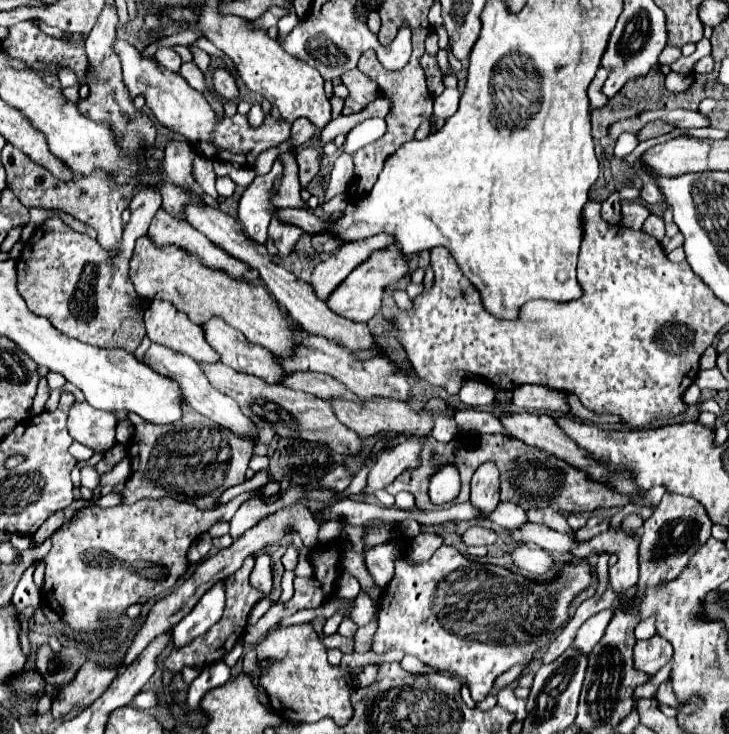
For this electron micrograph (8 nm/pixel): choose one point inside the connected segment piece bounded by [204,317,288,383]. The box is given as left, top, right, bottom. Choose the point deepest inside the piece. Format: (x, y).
(236, 351)

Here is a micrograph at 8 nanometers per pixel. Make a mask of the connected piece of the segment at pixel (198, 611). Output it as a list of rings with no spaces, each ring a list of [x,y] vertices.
[[[216,583],[204,597],[196,603],[196,607],[172,629],[174,647],[182,647],[192,643],[196,637],[204,635],[210,625],[214,625],[224,611],[224,585]]]

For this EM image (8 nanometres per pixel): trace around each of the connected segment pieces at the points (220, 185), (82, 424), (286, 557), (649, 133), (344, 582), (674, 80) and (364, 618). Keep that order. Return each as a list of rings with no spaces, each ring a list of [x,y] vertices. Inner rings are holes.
[[[218,177],[216,179],[216,189],[220,193],[220,197],[232,197],[236,183],[230,177]]]
[[[76,403],[70,409],[68,431],[74,441],[90,447],[94,453],[106,453],[116,445],[116,417],[88,403]]]
[[[290,545],[288,551],[286,551],[281,558],[281,562],[286,571],[293,571],[296,569],[296,565],[298,565],[298,551],[296,551],[296,547]]]
[[[652,121],[652,123],[648,123],[648,125],[646,125],[646,131],[642,131],[642,133],[640,133],[640,137],[650,139],[650,137],[666,135],[666,133],[670,133],[670,131],[674,131],[674,129],[676,129],[676,125],[672,125],[672,123],[664,123],[664,121]]]
[[[342,573],[342,577],[339,577],[336,593],[338,597],[354,599],[360,593],[360,585],[350,573]]]
[[[668,73],[668,75],[666,75],[666,89],[668,89],[670,93],[682,93],[682,91],[688,91],[688,89],[690,89],[692,81],[694,81],[692,73],[688,73],[688,75]]]
[[[358,597],[358,603],[352,611],[352,621],[356,625],[366,625],[374,617],[374,601],[370,597]]]

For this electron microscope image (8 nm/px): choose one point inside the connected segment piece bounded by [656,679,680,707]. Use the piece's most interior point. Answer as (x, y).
(665, 694)

